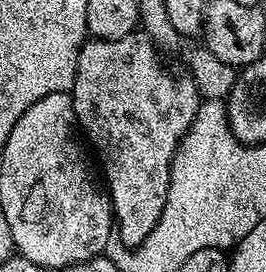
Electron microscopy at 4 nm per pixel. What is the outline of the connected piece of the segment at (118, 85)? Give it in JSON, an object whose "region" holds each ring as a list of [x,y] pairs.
{"region":[[[141,31],[114,41],[89,39],[79,51],[77,74],[71,90],[80,132],[86,142],[89,140],[93,144],[105,172],[104,184],[113,205],[115,233],[128,247],[141,245],[143,239],[151,235],[155,223],[159,223],[159,215],[163,215],[167,203],[173,156],[203,100],[191,78],[187,75],[176,77],[161,60],[163,57],[157,46]]]}

